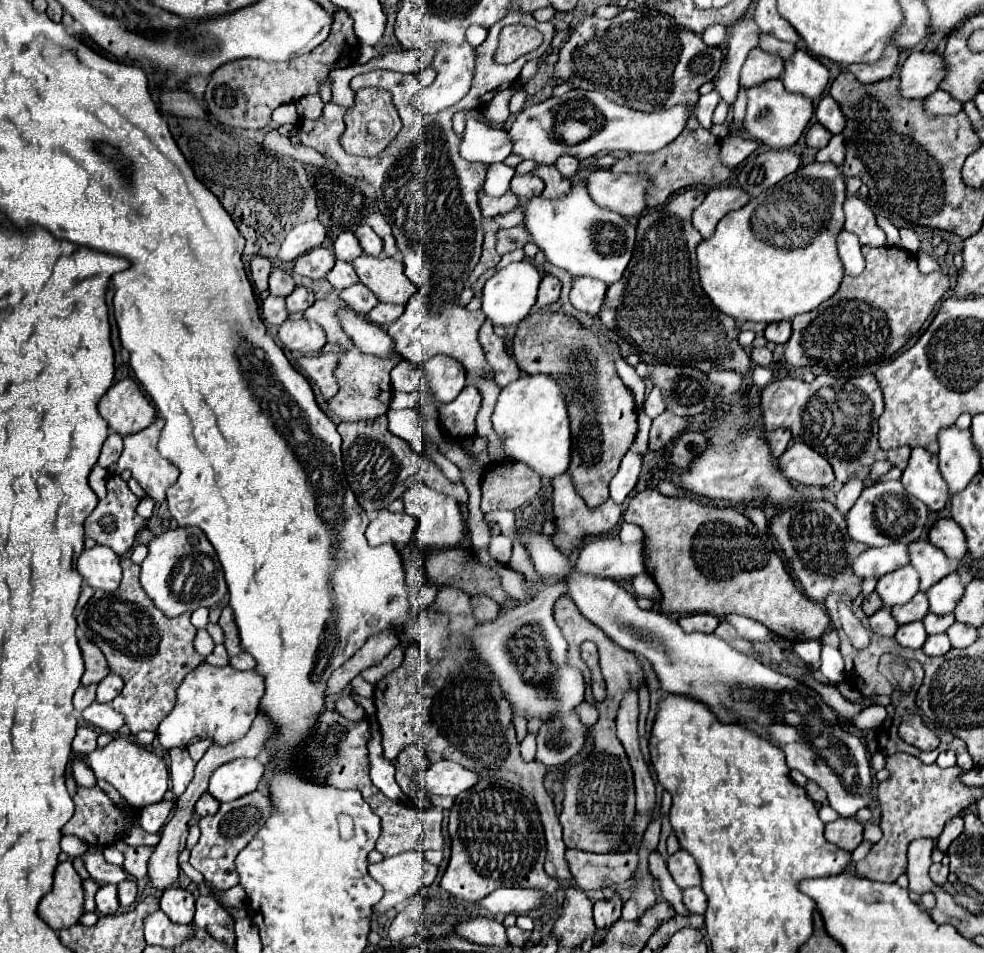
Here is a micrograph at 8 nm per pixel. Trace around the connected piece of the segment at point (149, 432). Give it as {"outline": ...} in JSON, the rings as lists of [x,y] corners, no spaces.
{"outline":[[[157,417],[147,429],[125,437],[125,439],[123,439],[123,441],[125,441],[125,449],[123,449],[119,461],[109,467],[109,473],[117,473],[117,475],[119,475],[123,469],[129,469],[129,471],[133,473],[133,477],[139,481],[139,485],[145,489],[145,493],[147,493],[151,499],[159,501],[159,503],[165,501],[165,491],[167,491],[167,489],[177,481],[177,477],[179,477],[179,469],[177,469],[173,463],[169,463],[167,459],[163,459],[163,457],[159,455],[159,451],[157,451],[157,441],[159,441],[159,435],[161,435],[163,425],[165,425],[165,421],[163,421],[161,417]]]}

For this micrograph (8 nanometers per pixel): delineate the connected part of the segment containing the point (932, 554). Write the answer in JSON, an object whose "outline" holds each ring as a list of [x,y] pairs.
{"outline":[[[917,539],[915,543],[909,543],[907,549],[909,549],[909,563],[917,569],[921,577],[921,591],[927,591],[931,585],[941,581],[955,569],[953,563],[945,557],[945,553],[933,547],[929,541]]]}

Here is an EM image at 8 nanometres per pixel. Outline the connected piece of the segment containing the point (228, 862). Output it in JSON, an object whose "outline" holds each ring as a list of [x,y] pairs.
{"outline":[[[257,789],[257,791],[247,793],[247,795],[243,795],[243,797],[235,799],[235,801],[221,803],[221,807],[219,807],[219,811],[215,815],[199,819],[201,837],[199,837],[197,845],[191,849],[189,863],[197,871],[201,871],[203,879],[215,891],[225,891],[225,889],[231,889],[231,887],[235,887],[239,883],[239,875],[237,875],[237,869],[235,869],[235,857],[257,835],[259,827],[265,823],[267,815],[271,811],[273,811],[273,807],[271,807],[269,795]]]}

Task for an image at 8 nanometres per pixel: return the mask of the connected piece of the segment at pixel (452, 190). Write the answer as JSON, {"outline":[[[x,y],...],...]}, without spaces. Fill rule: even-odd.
{"outline":[[[511,13],[511,15],[505,15],[501,21],[497,21],[491,29],[489,29],[489,35],[487,39],[475,49],[475,71],[473,71],[473,83],[471,83],[471,89],[469,93],[453,107],[449,109],[443,109],[441,113],[437,115],[427,115],[423,119],[423,115],[415,113],[407,101],[411,99],[411,91],[417,91],[417,75],[409,75],[409,73],[395,73],[391,70],[372,70],[363,75],[357,75],[351,79],[351,89],[357,91],[359,87],[374,86],[383,87],[383,89],[389,89],[393,93],[393,105],[403,121],[403,129],[397,133],[397,137],[391,141],[391,145],[377,157],[356,157],[355,155],[347,155],[343,151],[343,147],[339,145],[339,137],[341,133],[345,131],[345,123],[343,123],[343,115],[345,115],[345,109],[327,109],[327,103],[325,103],[325,109],[323,109],[323,119],[319,121],[299,121],[299,143],[301,145],[307,145],[307,147],[313,147],[315,151],[319,151],[323,155],[329,155],[333,161],[339,163],[339,167],[347,173],[347,175],[353,175],[353,177],[359,177],[367,183],[371,183],[377,191],[377,207],[381,211],[381,215],[385,217],[385,221],[391,225],[393,229],[393,237],[397,241],[397,247],[399,251],[403,253],[403,263],[405,263],[405,273],[407,277],[417,283],[417,293],[413,295],[413,299],[409,299],[407,307],[405,307],[405,313],[393,321],[389,327],[387,327],[387,333],[391,335],[391,339],[395,339],[395,349],[403,355],[403,359],[415,363],[415,365],[423,365],[425,361],[431,359],[435,355],[449,355],[457,361],[461,361],[461,365],[467,369],[467,375],[471,379],[479,379],[479,375],[487,375],[489,371],[489,365],[485,361],[485,353],[477,341],[477,329],[481,327],[481,323],[485,321],[485,315],[475,315],[475,313],[469,313],[465,307],[459,307],[459,295],[463,291],[463,283],[467,281],[467,277],[471,275],[473,267],[477,265],[479,261],[479,255],[481,255],[481,243],[483,243],[483,227],[481,227],[481,207],[479,207],[479,199],[477,199],[477,193],[481,191],[483,187],[483,181],[485,181],[485,171],[487,167],[483,163],[469,163],[465,161],[461,155],[459,155],[459,143],[461,143],[461,137],[455,135],[453,131],[453,125],[451,125],[451,117],[455,111],[461,111],[461,109],[475,109],[475,107],[485,107],[499,91],[503,89],[509,89],[523,65],[530,60],[540,59],[551,39],[555,35],[555,27],[553,23],[539,23],[533,19],[531,13]],[[513,23],[521,23],[521,25],[529,25],[529,27],[535,27],[537,31],[543,33],[543,42],[541,46],[531,53],[520,57],[515,60],[515,63],[511,65],[495,65],[493,61],[493,53],[495,53],[495,47],[497,47],[497,39],[499,39],[499,31],[505,27],[505,25],[513,25]],[[427,129],[433,133],[433,139],[445,139],[445,141],[427,141]]]}

